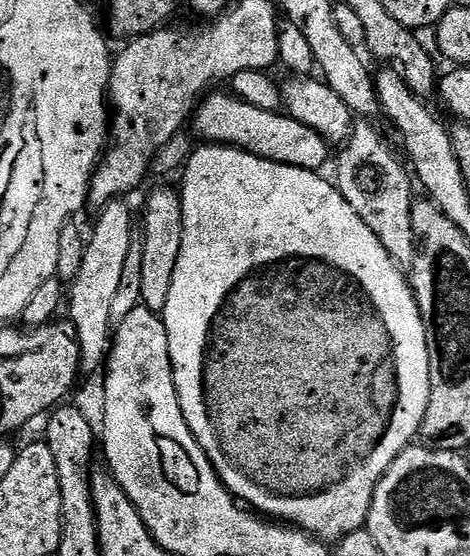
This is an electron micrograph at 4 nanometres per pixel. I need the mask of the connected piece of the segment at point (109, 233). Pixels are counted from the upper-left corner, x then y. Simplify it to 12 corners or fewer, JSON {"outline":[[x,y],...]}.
{"outline":[[125,199],[97,213],[68,294],[86,372],[107,363],[112,301],[136,216]]}

